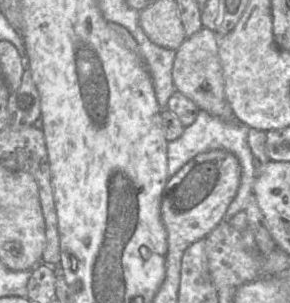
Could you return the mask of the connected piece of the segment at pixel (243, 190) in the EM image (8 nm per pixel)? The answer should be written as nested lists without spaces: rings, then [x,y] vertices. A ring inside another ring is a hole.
[[[199,109],[194,123],[184,128],[183,134],[176,140],[169,141],[167,145],[169,177],[175,175],[186,163],[196,155],[214,149],[222,149],[233,153],[241,165],[240,185],[236,197],[229,205],[224,221],[230,221],[239,211],[245,210],[246,203],[255,183],[255,168],[251,149],[247,139],[247,128],[238,121],[223,121],[222,119]]]

